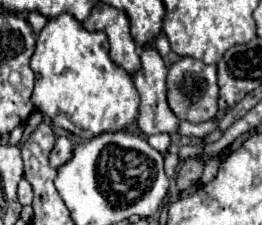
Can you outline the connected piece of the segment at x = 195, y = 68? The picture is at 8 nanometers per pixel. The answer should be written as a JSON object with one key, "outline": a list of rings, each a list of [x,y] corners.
{"outline":[[[180,58],[176,64],[172,64],[168,68],[166,90],[168,90],[168,106],[180,120],[188,120],[192,124],[198,124],[198,122],[206,122],[206,120],[214,118],[218,112],[216,66],[208,66],[202,60]]]}

